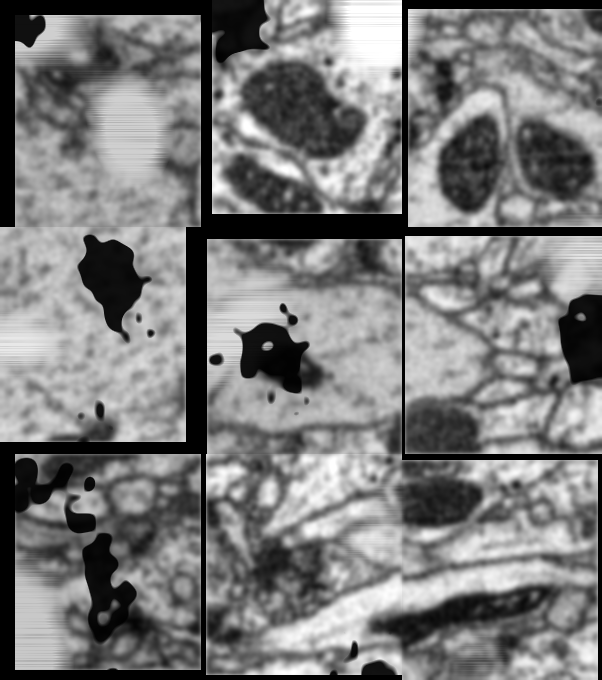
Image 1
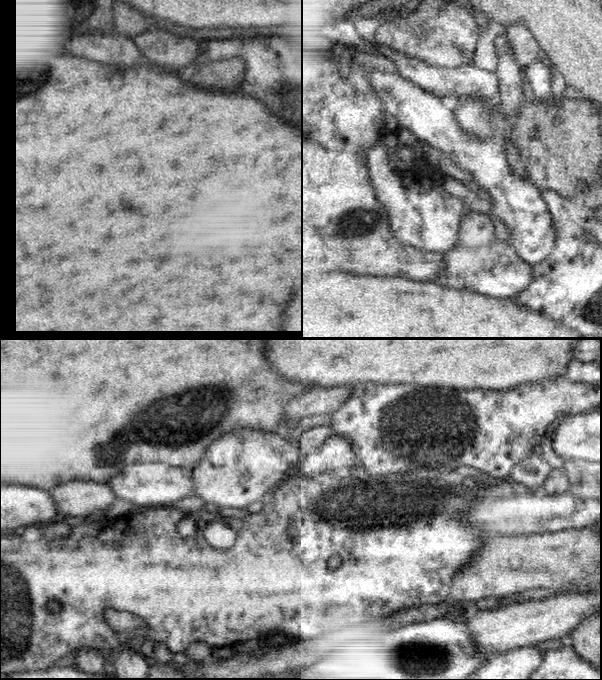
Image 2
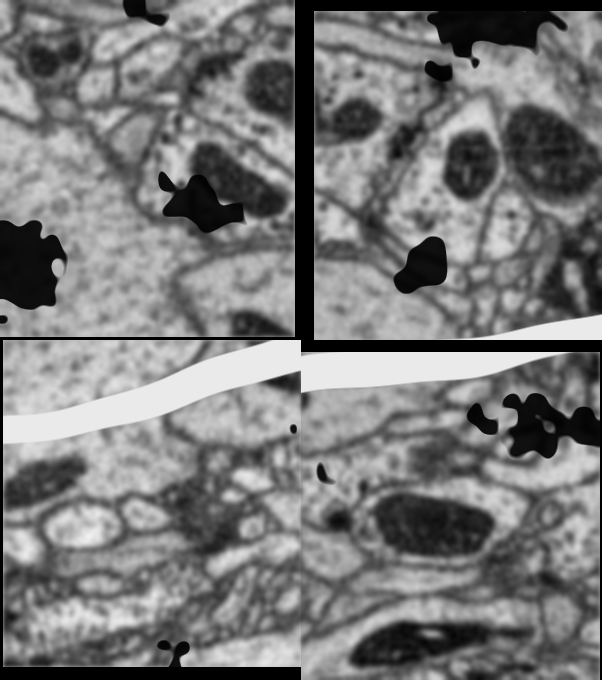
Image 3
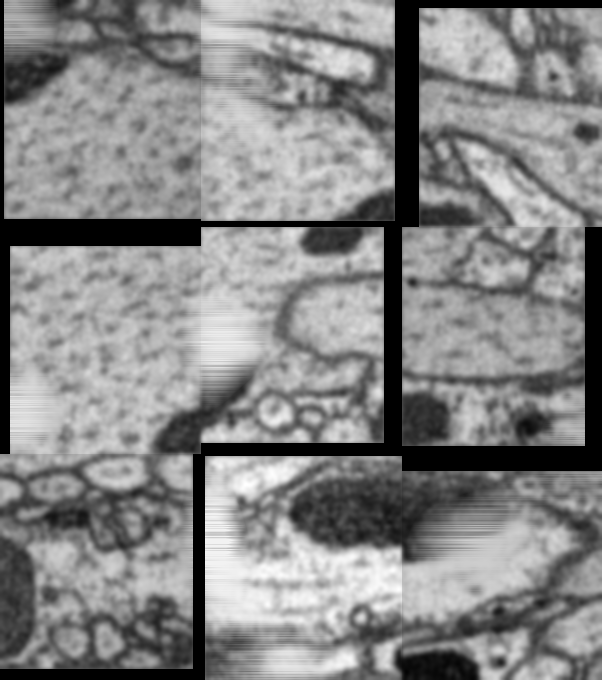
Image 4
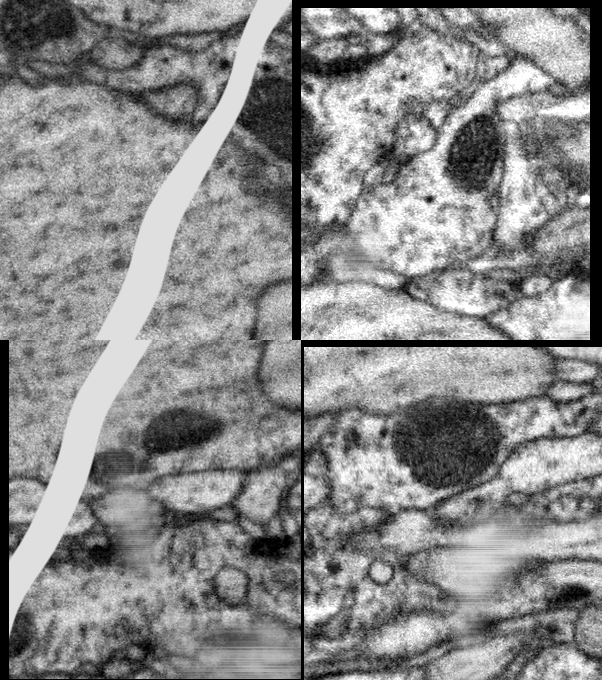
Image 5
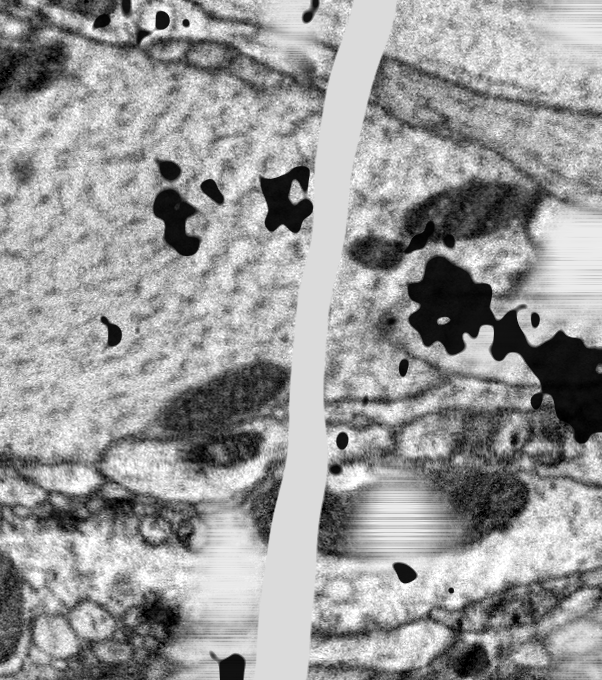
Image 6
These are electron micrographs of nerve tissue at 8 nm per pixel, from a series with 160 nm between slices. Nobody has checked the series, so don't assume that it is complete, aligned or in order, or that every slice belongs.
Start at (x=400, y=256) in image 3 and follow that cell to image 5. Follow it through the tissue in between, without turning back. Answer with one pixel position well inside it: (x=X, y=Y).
(x=464, y=292)

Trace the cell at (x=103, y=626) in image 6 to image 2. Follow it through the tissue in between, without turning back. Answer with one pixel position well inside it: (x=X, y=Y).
(x=132, y=668)

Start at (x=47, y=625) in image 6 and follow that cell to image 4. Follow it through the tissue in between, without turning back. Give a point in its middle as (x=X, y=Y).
(x=75, y=643)

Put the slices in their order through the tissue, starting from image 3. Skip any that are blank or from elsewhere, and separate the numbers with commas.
3, 1, 5, 2, 4, 6

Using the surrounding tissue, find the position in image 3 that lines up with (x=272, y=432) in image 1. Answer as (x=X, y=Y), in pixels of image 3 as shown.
(x=272, y=422)

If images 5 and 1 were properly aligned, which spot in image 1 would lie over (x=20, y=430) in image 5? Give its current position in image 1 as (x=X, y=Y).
(x=12, y=427)

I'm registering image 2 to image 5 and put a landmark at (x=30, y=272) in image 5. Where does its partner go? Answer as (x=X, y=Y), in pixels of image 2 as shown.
(x=65, y=269)

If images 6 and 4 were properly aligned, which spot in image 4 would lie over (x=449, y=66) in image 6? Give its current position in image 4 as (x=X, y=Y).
(x=446, y=70)

